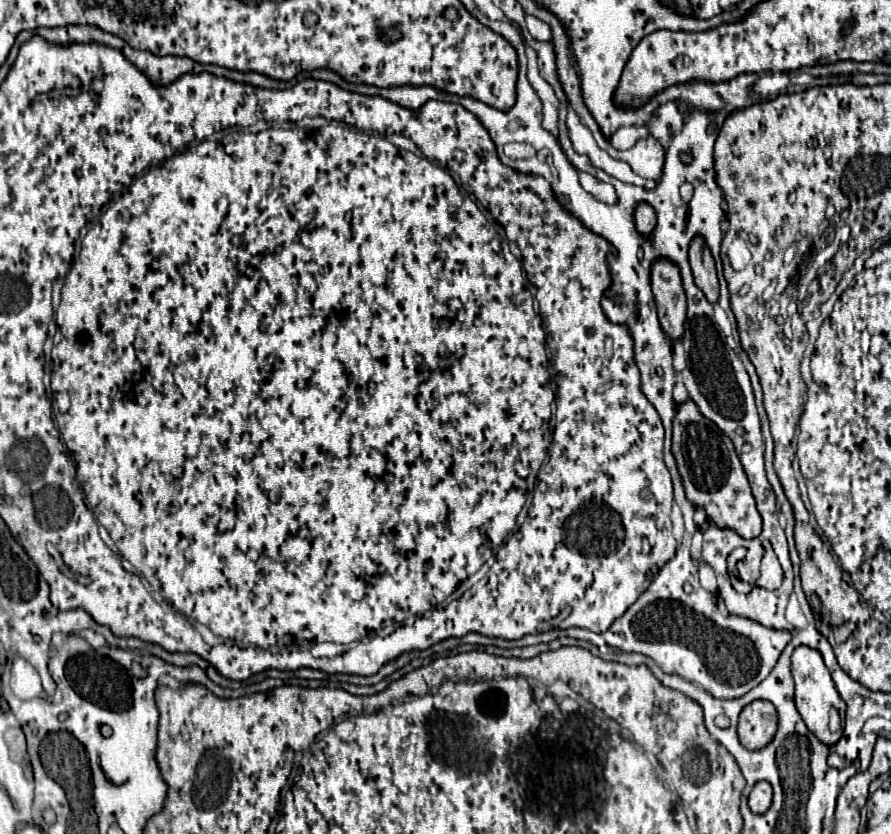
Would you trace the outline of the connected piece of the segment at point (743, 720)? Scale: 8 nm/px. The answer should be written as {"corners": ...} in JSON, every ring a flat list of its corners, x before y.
{"corners":[[755,700,739,716,739,740,747,750,759,750,771,742,777,730,777,710,771,702]]}

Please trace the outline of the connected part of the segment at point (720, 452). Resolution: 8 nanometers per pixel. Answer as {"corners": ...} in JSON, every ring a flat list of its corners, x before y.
{"corners":[[687,400,677,408,673,418,673,456,683,480,687,498,703,508,717,526,731,526,743,538,755,538,761,534,761,514,755,506,747,476,735,454,733,442,695,406]]}

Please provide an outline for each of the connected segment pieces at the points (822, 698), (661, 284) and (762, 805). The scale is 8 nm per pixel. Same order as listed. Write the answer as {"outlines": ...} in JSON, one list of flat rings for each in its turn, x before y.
{"outlines":[[[799,646,793,652,791,662,793,662,791,672,793,672,793,678,795,678,795,706,801,714,801,718,805,720,807,728,817,736,817,740,821,744,825,744,825,746,837,744,837,740,843,736,843,730,839,730,839,732,829,730,829,712,835,708,839,712,841,720,843,720,845,718,845,702,835,688,835,682,831,678,829,668,825,666,825,662,823,662,823,658,817,650,811,650,807,646]],[[657,258,651,266,651,288,655,294,661,328,671,340,679,338,683,334,687,304,677,264,667,258]],[[757,782,749,794,749,808,755,814,763,814,769,810,773,798,773,788,769,782]]]}

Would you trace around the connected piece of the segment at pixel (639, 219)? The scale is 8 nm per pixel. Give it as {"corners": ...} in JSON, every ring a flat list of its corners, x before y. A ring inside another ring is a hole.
{"corners":[[639,202,635,208,635,226,643,238,649,238,657,226,657,212,647,204]]}

